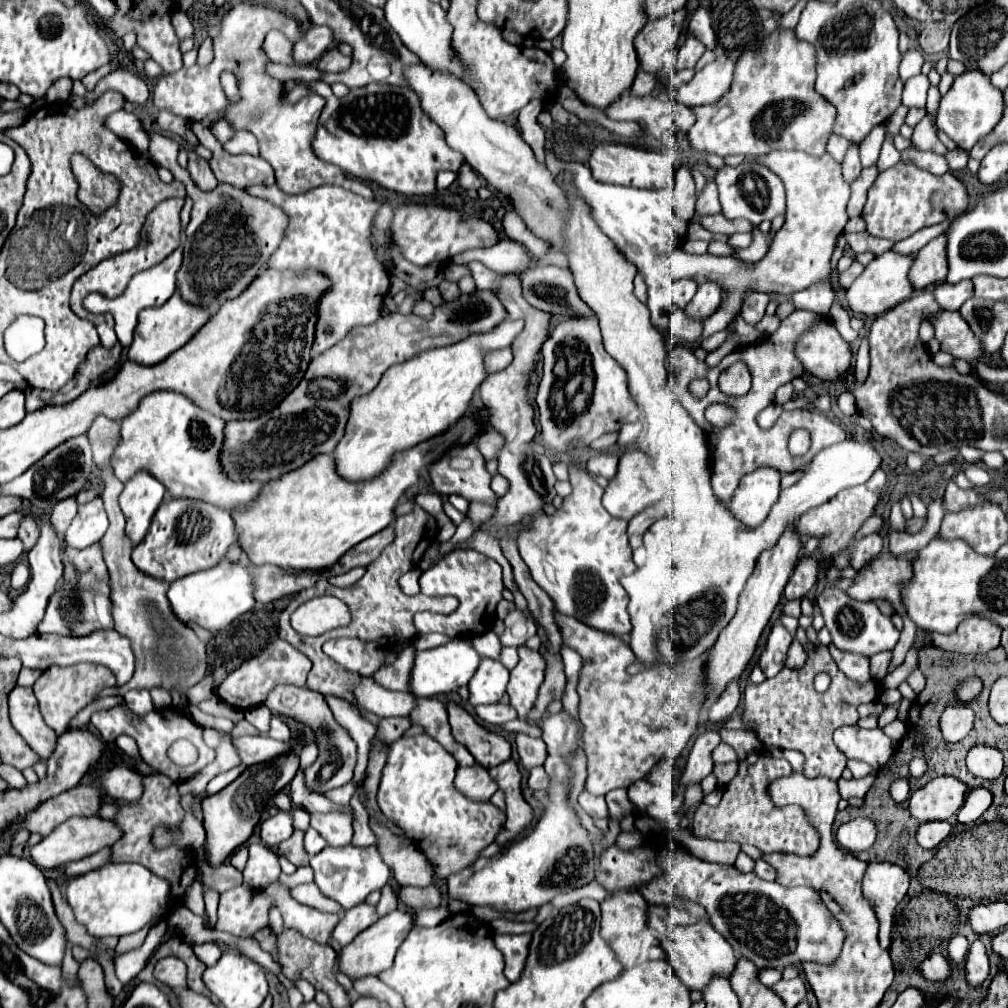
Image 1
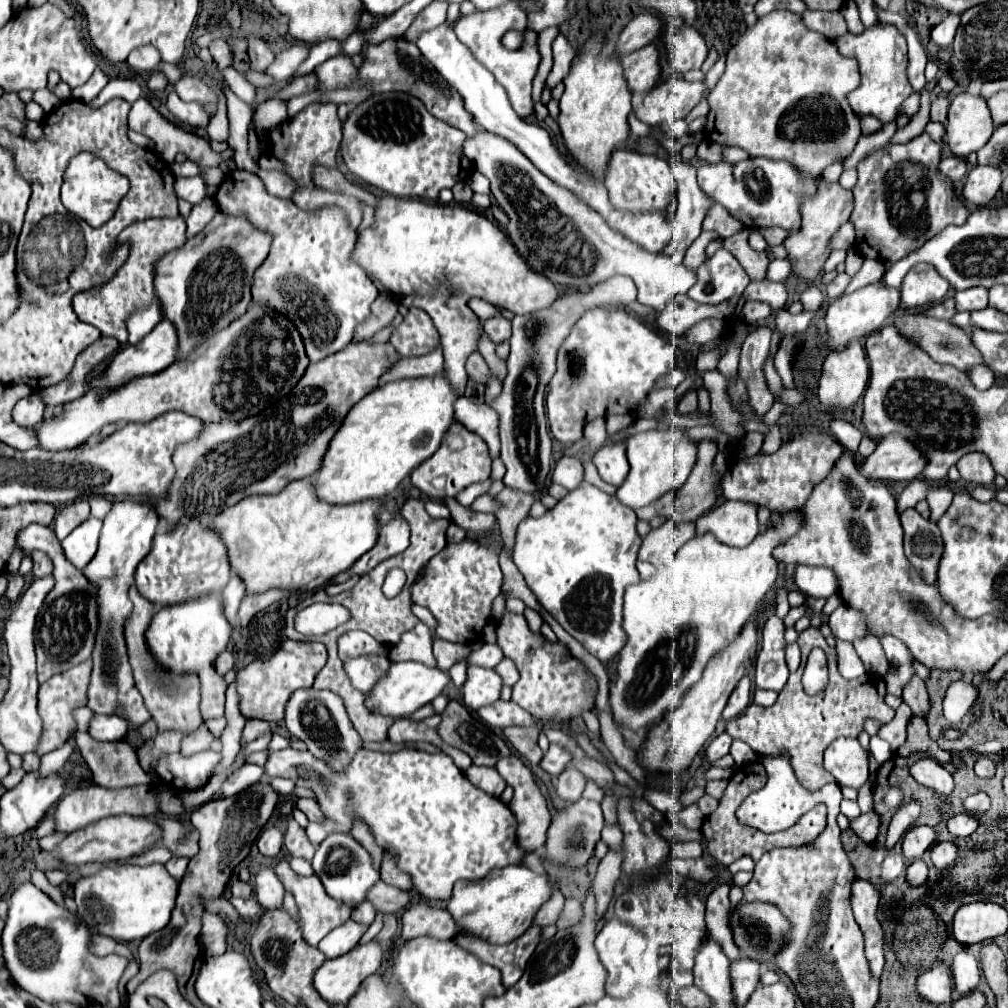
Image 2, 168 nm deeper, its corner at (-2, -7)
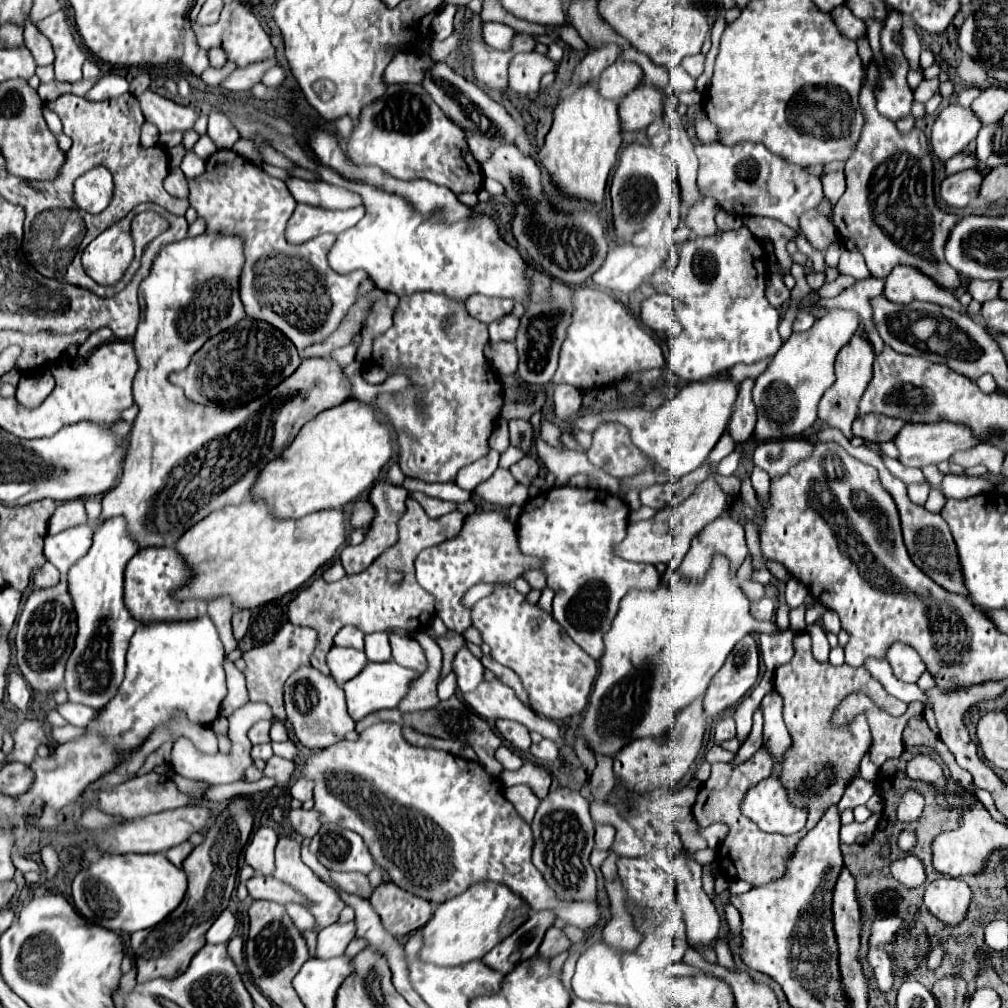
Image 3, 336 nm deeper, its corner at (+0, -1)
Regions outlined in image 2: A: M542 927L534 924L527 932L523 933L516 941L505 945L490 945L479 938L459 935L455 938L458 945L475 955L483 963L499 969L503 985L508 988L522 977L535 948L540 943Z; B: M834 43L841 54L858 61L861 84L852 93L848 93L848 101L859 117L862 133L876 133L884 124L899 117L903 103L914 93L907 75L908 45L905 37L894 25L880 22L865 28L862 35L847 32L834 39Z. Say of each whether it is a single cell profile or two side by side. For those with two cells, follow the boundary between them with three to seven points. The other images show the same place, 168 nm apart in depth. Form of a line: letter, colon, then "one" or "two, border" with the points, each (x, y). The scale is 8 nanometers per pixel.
A: one
B: two, border (859, 117), (863, 113), (872, 114), (884, 123)

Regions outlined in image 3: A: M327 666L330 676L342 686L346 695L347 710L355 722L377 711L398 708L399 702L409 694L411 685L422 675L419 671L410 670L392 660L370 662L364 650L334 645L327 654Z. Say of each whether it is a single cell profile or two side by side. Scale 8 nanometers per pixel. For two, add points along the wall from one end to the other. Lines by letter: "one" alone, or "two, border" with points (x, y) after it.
A: two, border (369, 661), (356, 675), (342, 686)

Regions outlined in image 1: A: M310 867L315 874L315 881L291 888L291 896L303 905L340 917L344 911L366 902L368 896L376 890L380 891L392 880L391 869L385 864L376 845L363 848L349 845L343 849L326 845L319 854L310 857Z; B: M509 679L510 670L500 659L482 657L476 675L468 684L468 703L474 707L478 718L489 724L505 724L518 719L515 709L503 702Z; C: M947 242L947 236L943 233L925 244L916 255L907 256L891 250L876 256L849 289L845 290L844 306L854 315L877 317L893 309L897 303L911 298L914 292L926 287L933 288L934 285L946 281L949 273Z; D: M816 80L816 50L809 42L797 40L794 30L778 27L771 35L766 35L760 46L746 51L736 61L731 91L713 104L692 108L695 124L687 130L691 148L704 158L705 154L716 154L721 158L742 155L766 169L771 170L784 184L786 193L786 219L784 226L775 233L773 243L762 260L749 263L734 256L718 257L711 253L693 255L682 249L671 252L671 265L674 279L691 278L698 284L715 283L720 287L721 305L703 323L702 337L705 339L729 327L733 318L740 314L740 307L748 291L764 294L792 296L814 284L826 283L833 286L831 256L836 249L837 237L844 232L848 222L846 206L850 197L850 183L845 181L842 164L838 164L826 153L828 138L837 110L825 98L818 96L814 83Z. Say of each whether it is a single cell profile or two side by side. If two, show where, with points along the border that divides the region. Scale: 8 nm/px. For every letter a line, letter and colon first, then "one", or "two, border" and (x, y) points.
A: two, border (314, 882), (322, 893), (336, 901), (344, 910)
B: two, border (502, 701), (478, 704), (474, 707)
C: two, border (915, 255), (909, 272), (909, 278), (916, 290)
D: two, border (826, 153), (816, 156), (799, 150), (777, 149), (768, 153), (747, 157)

